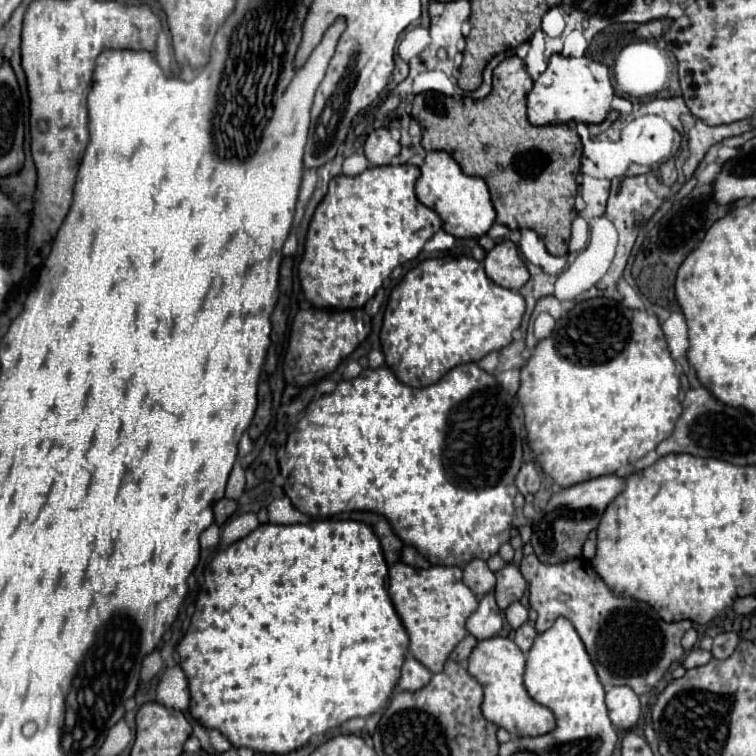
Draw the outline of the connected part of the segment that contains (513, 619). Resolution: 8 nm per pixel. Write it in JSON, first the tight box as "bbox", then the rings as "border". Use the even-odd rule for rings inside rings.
{"bbox":[506,603,528,629],"border":[[[512,603],[506,611],[506,619],[508,619],[508,623],[514,627],[514,629],[518,629],[518,627],[522,627],[526,621],[528,621],[528,609],[522,605],[522,603]]]}

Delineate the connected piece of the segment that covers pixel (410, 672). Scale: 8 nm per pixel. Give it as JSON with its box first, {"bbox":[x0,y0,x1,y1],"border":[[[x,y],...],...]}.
{"bbox":[398,655,432,691],"border":[[[408,655],[402,665],[402,677],[398,681],[398,687],[404,691],[416,691],[428,685],[430,679],[432,679],[432,673],[418,659]]]}

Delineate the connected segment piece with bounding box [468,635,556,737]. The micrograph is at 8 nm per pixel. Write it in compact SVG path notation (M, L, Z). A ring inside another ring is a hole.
M496 635L490 639L478 641L476 649L468 659L468 673L472 673L472 677L476 677L484 687L482 709L488 721L506 729L512 737L540 737L556 729L556 717L548 707L536 703L526 693L526 687L522 681L524 663L526 663L526 655L516 647L516 643Z

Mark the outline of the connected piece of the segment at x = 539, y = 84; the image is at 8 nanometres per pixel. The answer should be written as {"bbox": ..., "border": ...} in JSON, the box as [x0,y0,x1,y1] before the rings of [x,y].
{"bbox":[528,55,614,125],"border":[[[552,55],[546,71],[534,81],[534,89],[528,95],[528,121],[532,125],[552,123],[600,123],[610,111],[614,89],[610,83],[608,67],[588,57],[564,57]]]}

